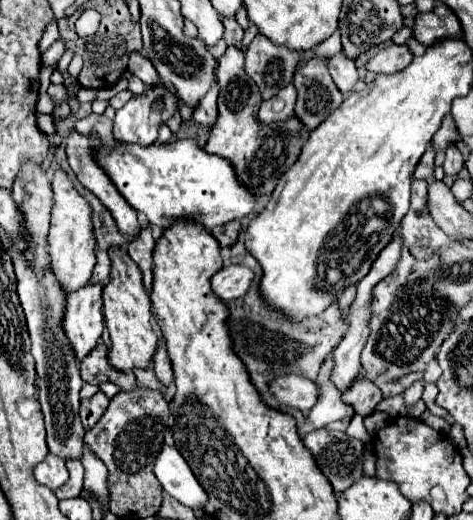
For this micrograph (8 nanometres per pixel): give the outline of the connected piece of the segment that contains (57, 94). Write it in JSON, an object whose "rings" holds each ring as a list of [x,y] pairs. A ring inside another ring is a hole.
{"rings":[[[49,85],[47,93],[49,93],[49,95],[51,95],[51,99],[55,101],[55,107],[61,107],[63,103],[67,103],[67,101],[69,101],[67,91],[65,91],[65,87],[63,87],[63,85]]]}

